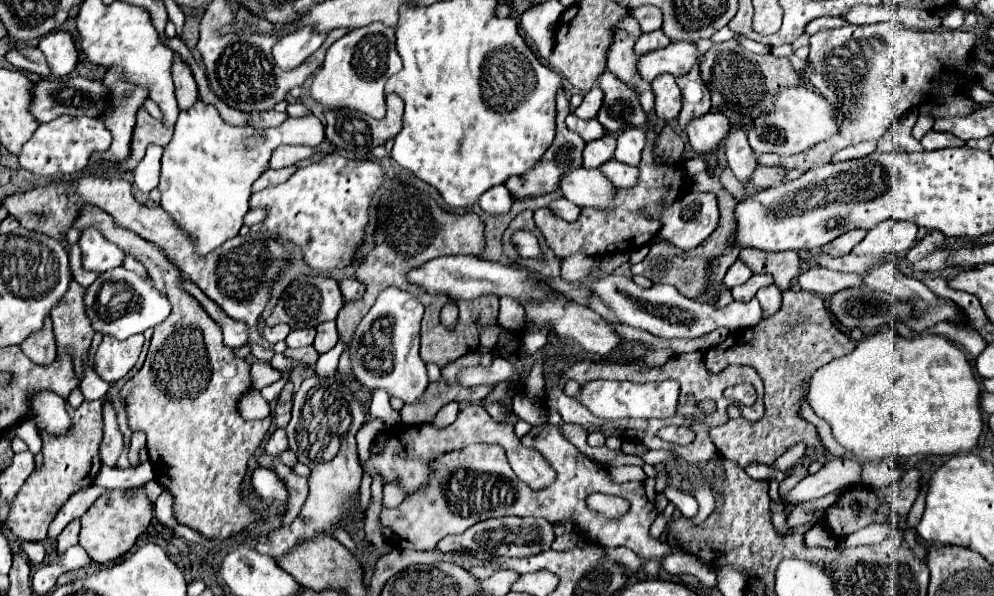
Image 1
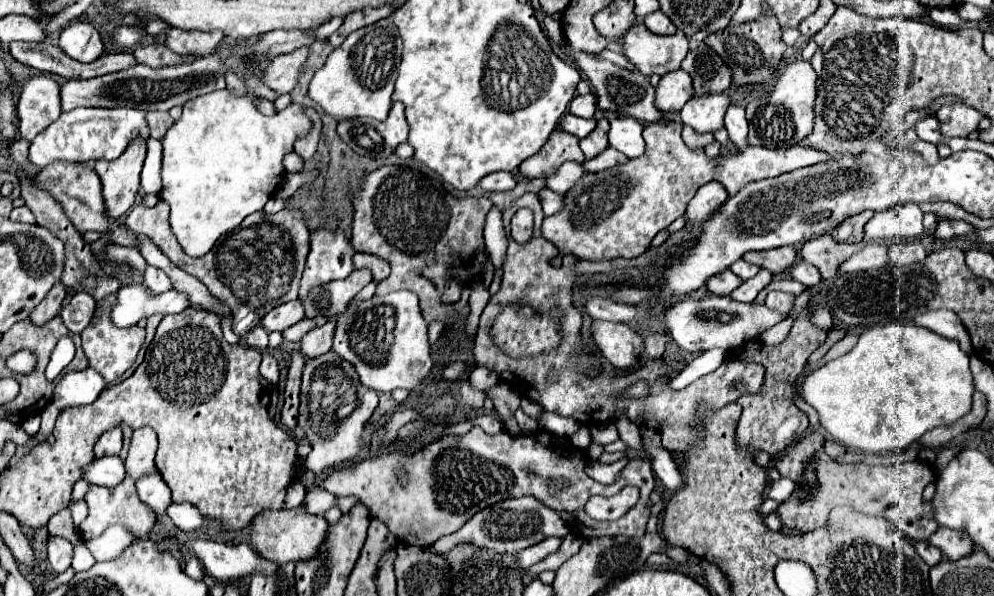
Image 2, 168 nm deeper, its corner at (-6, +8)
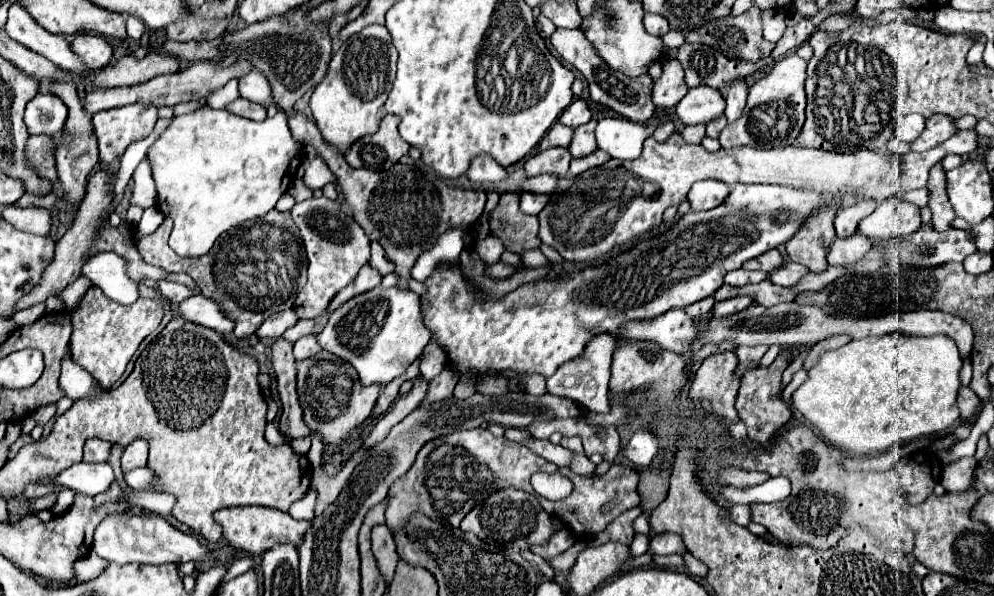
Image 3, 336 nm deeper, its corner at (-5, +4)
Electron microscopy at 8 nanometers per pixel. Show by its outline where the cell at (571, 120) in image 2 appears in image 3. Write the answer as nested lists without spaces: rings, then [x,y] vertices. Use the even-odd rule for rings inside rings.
[[[555,122],[553,128],[543,136],[543,140],[537,144],[537,152],[555,148],[555,146],[569,146],[569,140],[573,136],[573,128],[565,128],[561,122]]]

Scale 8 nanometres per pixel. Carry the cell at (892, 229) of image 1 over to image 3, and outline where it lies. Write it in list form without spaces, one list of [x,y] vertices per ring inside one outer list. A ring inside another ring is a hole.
[[[903,194],[883,200],[873,214],[861,220],[859,232],[869,240],[907,236],[921,226],[919,206],[907,202]]]

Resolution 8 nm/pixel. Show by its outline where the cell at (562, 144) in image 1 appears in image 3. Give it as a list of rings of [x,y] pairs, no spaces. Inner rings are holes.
[[[549,148],[545,152],[539,152],[525,162],[525,172],[527,176],[537,176],[537,174],[555,174],[563,178],[569,170],[569,150],[567,148]]]

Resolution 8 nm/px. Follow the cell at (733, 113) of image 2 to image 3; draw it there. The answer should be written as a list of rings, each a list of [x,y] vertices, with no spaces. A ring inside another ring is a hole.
[[[737,78],[731,82],[729,92],[727,92],[727,108],[725,108],[725,116],[727,120],[737,120],[745,108],[747,102],[747,80],[745,78]]]

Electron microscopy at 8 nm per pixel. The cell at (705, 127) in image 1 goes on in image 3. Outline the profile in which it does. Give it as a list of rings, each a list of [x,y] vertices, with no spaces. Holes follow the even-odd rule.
[[[709,86],[689,88],[685,98],[677,104],[677,116],[683,124],[707,124],[719,118],[725,110],[725,100],[719,90]]]

